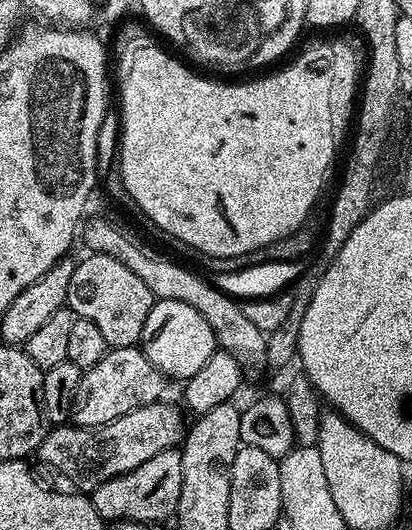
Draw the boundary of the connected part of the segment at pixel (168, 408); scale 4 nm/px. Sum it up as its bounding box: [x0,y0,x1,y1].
[37,403,185,494]

